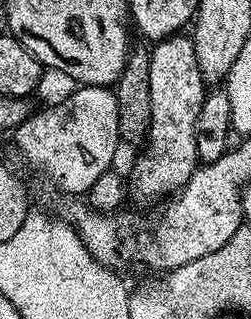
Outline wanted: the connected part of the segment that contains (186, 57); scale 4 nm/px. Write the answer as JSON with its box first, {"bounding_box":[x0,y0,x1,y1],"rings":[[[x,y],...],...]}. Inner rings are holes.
{"bounding_box":[129,32,205,202],"rings":[[[180,32],[160,38],[149,50],[149,132],[142,147],[143,155],[135,162],[135,175],[129,178],[133,194],[147,202],[154,198],[166,199],[180,190],[201,162],[197,152],[195,125],[197,112],[201,112],[205,83],[197,64],[194,37],[187,35],[186,38],[185,35]]]}

